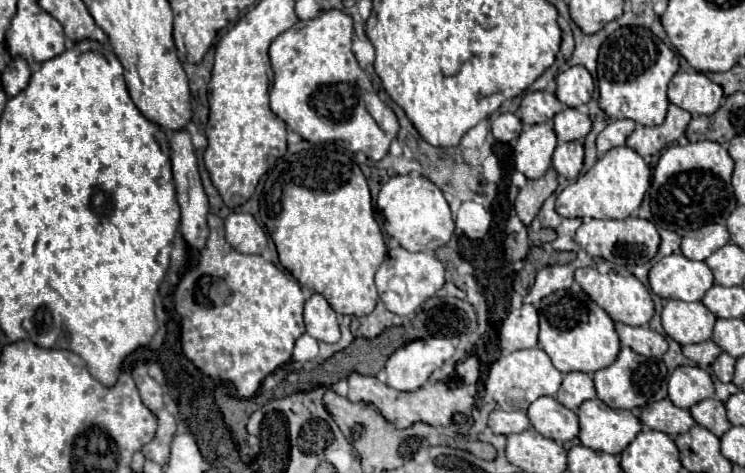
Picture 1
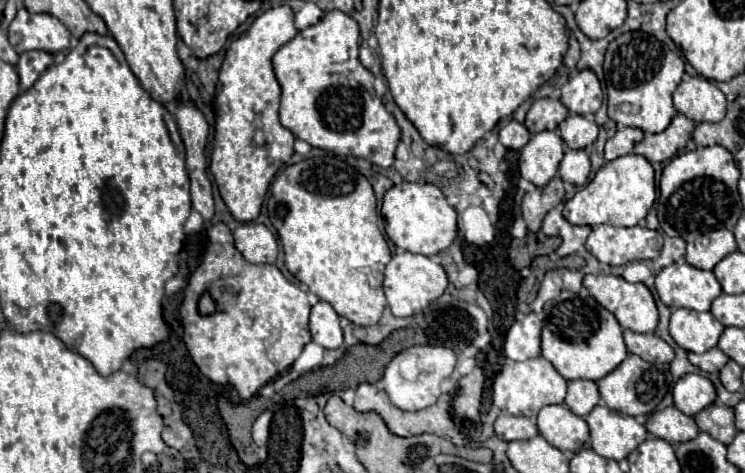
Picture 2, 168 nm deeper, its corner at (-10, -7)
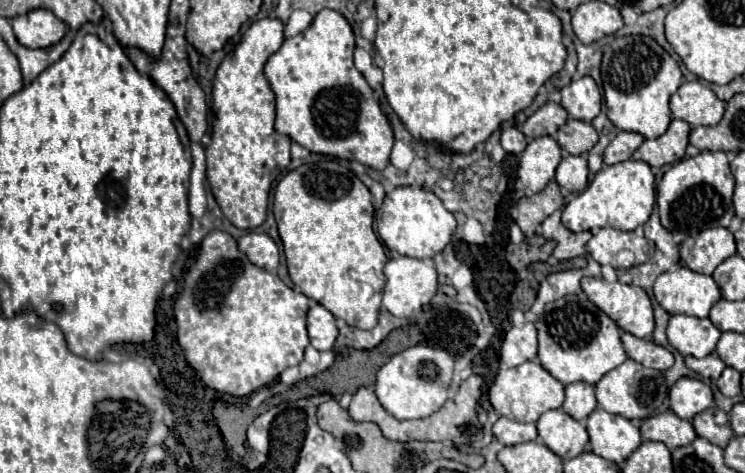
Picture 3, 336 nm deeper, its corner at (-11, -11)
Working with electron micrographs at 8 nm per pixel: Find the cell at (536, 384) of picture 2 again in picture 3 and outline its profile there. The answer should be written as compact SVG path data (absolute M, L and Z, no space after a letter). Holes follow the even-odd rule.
M536 349L536 359L534 361L526 361L518 367L512 367L512 369L500 369L490 391L488 391L488 397L490 397L490 403L492 407L508 417L508 419L514 419L514 421L522 421L522 423L532 423L532 421L538 421L538 417L550 409L560 409L562 403L564 403L564 385L554 379L546 369L542 369L542 365L538 363Z

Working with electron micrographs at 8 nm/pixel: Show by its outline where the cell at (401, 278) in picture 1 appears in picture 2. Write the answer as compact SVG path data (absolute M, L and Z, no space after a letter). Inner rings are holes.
M399 251L393 255L389 265L385 267L383 291L395 317L411 317L417 311L425 309L431 301L439 299L443 291L447 289L447 283L449 283L447 273L443 265L439 265L435 259L425 257L425 255L415 255L409 251Z

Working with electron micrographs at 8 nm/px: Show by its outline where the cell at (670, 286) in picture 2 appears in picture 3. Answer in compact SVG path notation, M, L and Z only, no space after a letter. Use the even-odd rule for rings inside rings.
M680 267L676 271L666 271L656 279L654 297L660 303L660 307L668 311L670 315L682 313L682 315L692 315L692 317L708 317L712 305L720 301L720 289L710 275L700 275L686 267Z

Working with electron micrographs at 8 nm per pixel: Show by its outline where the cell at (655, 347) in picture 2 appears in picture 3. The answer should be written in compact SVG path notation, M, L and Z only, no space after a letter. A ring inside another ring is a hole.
M626 331L620 333L620 339L622 339L622 345L626 349L626 355L644 367L666 371L674 365L672 353L668 349L664 349L662 345L656 345L650 339L638 339Z

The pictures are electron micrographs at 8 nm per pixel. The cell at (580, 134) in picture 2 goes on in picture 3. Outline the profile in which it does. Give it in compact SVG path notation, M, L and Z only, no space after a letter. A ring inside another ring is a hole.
M568 119L564 127L560 127L558 131L558 143L570 155L582 155L582 153L588 153L598 143L598 133L586 121Z

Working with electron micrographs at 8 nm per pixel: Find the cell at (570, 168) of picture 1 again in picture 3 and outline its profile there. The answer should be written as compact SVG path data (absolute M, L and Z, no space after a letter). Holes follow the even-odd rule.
M564 155L556 167L556 181L568 191L584 191L588 185L588 163L582 155Z

